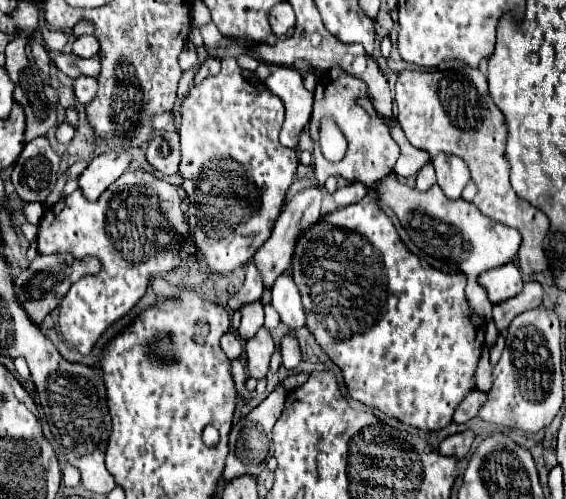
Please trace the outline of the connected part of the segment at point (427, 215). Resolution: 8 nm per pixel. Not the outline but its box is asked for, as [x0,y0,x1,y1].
[380,175,520,279]

